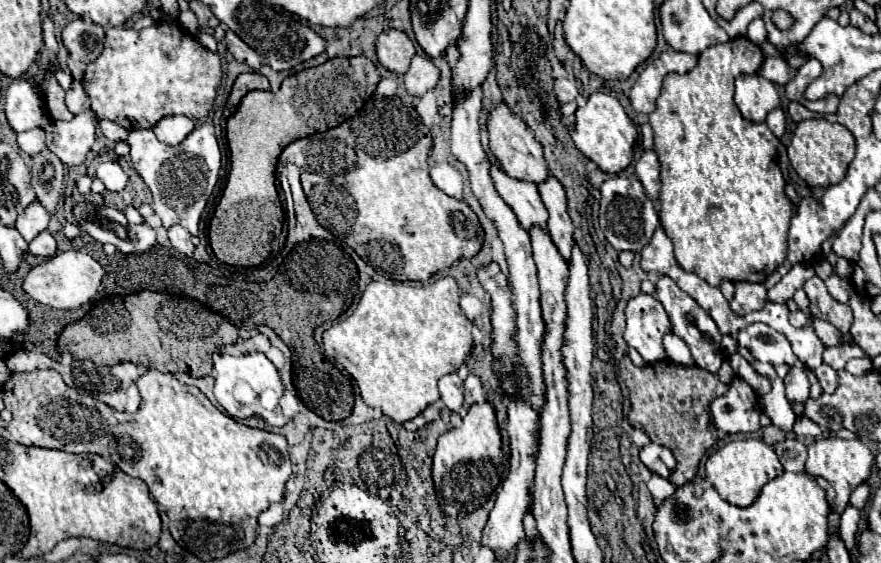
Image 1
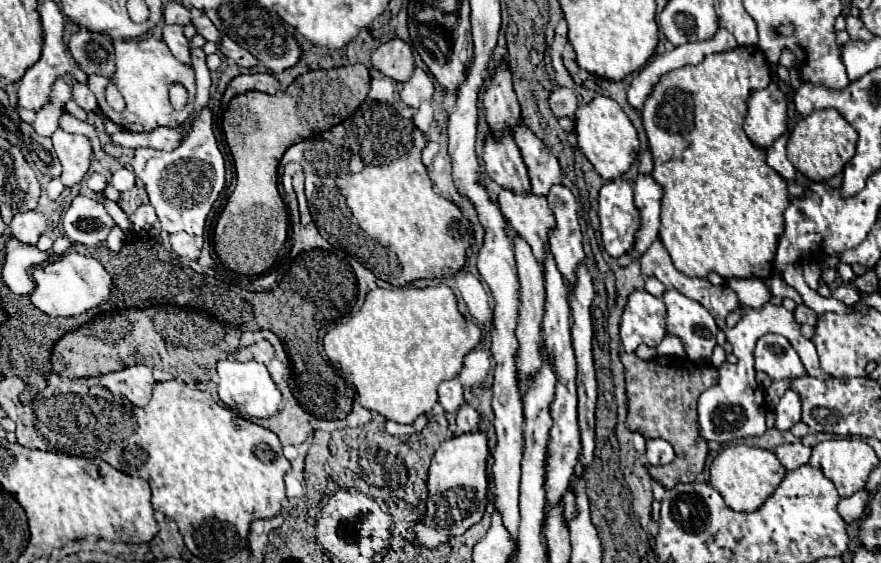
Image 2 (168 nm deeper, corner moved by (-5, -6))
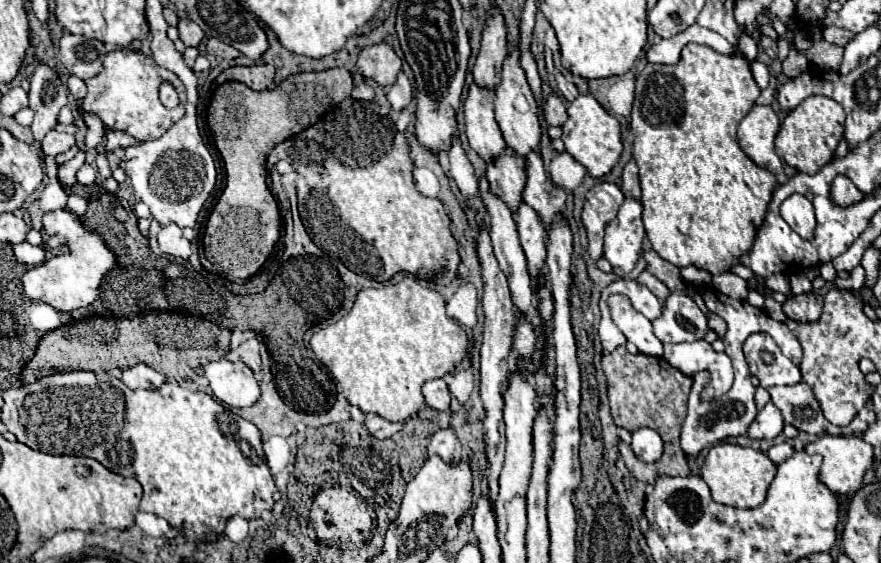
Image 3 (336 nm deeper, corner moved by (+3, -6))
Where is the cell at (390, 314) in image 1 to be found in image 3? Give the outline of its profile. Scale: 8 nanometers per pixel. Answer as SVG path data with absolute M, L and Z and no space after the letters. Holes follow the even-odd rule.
M411 276L403 278L395 286L361 290L351 312L339 322L315 332L309 344L321 364L325 364L333 378L341 384L349 404L359 406L363 412L379 414L389 422L403 422L411 414L423 410L425 398L421 394L421 386L427 380L443 378L447 372L451 372L465 358L469 348L465 330L445 312L443 296L437 290L423 288Z

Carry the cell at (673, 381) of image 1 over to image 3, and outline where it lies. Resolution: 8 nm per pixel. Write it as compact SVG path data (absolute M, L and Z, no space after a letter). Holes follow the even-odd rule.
M619 346L617 350L603 356L603 370L609 382L609 404L613 422L625 430L639 430L647 426L663 438L664 452L661 460L655 464L639 460L629 444L619 442L619 452L629 472L637 480L647 484L655 484L659 476L689 476L691 468L687 462L687 454L680 446L680 432L687 414L687 396L693 386L693 378L669 366L665 358L629 354L625 346Z

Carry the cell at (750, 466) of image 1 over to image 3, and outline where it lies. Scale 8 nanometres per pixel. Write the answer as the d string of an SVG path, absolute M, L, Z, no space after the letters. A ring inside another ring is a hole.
M717 444L709 450L703 466L701 478L707 482L715 502L733 508L757 508L765 502L767 488L775 478L777 466L759 450L743 448L737 444Z

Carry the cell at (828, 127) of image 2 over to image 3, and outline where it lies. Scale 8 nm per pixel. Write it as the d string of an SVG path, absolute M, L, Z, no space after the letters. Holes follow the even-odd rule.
M809 96L797 108L793 108L783 120L781 130L775 138L775 152L791 168L805 174L817 174L821 166L833 160L835 148L843 138L843 124L845 112L835 100L827 96Z

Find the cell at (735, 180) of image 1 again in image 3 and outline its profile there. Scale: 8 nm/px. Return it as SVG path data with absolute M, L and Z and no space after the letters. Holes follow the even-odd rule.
M687 44L683 48L681 60L673 66L665 66L665 64L645 64L645 68L639 72L637 76L637 86L635 86L635 102L633 102L633 110L631 110L631 130L635 134L635 142L633 142L633 158L637 160L639 166L639 180L641 180L641 202L643 202L643 224L645 224L645 232L647 238L653 246L653 250L667 262L671 262L673 266L697 266L703 268L711 274L723 274L727 272L731 266L739 264L741 256L749 254L749 250L753 248L753 238L757 236L757 226L761 226L761 222L765 220L765 210L773 198L773 190L777 188L777 178L773 172L769 172L767 168L757 166L737 144L737 124L745 118L745 114L753 108L753 104L757 102L761 90L751 74L749 62L739 56L739 54L717 54L713 48L709 46L701 46L701 44Z

